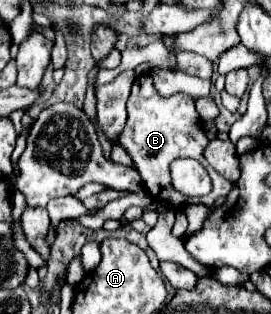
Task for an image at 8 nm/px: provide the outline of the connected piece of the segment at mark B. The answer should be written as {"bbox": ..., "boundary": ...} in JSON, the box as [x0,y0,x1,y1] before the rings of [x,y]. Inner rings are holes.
{"bbox":[117,75,233,209],"boundary":[[[141,75],[135,79],[133,89],[131,89],[131,97],[127,101],[127,123],[123,133],[119,135],[117,143],[123,145],[127,149],[127,153],[131,155],[135,169],[139,171],[143,185],[147,189],[147,193],[165,205],[171,205],[175,209],[183,209],[185,205],[191,203],[201,203],[201,205],[213,205],[219,197],[225,197],[233,183],[229,183],[227,179],[223,179],[221,175],[217,175],[213,171],[213,167],[205,161],[203,151],[209,143],[203,125],[201,125],[201,117],[195,111],[193,99],[185,93],[177,93],[171,97],[161,97],[155,93],[155,87],[151,83],[149,75]],[[177,157],[193,157],[197,159],[203,167],[207,167],[207,171],[211,171],[211,181],[213,181],[213,191],[205,197],[183,197],[177,191],[173,191],[171,187],[171,177],[169,177],[169,163]]]}

